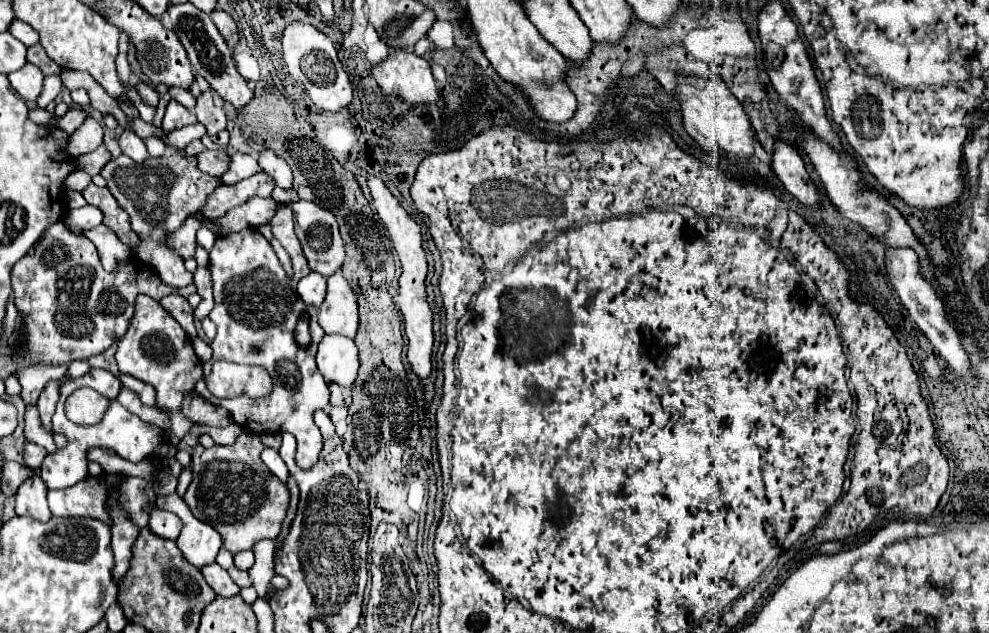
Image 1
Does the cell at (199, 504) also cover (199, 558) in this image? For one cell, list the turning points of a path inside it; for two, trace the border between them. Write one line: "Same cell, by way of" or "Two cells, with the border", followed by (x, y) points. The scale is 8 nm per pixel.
Two cells, with the border (183, 498), (186, 506), (197, 519), (200, 519), (203, 523), (208, 523), (219, 531), (223, 538), (222, 548)

